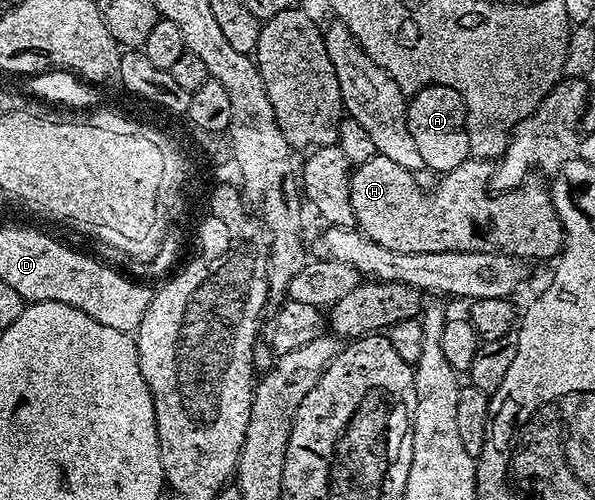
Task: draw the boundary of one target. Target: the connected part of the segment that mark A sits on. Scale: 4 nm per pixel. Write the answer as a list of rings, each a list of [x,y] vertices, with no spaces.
[[[425,86],[412,95],[407,102],[407,128],[419,147],[426,167],[431,171],[460,170],[470,157],[469,128],[465,112],[465,101],[450,86]]]

